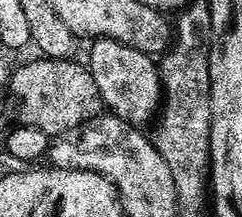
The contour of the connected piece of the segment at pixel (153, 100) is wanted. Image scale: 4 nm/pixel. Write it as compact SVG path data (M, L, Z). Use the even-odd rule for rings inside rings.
M97 38L90 43L89 69L103 97L103 106L115 117L132 124L144 124L158 113L162 87L159 71L152 55L142 54L137 48L121 44L112 38Z

